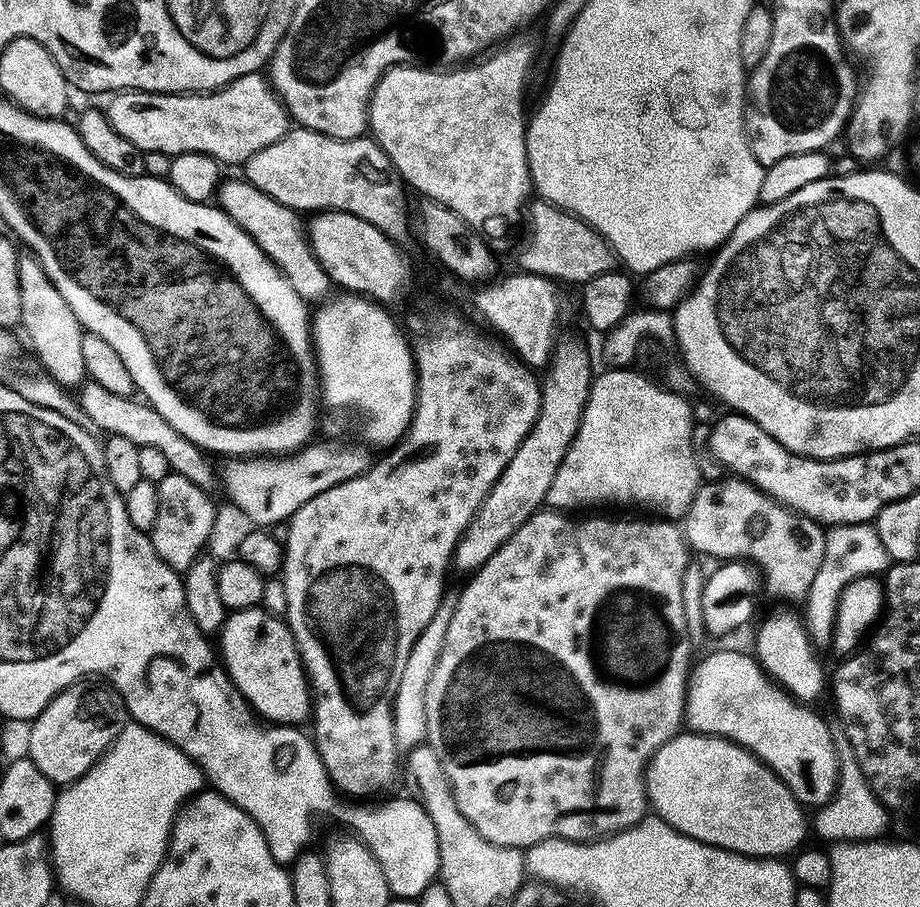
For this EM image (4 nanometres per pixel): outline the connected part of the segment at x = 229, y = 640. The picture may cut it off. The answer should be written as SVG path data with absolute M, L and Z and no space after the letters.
M263 607L232 612L224 624L222 633L224 652L222 648L222 664L236 689L241 692L252 706L253 712L259 714L265 721L276 726L304 726L314 716L314 693L308 683L308 672L300 657L300 649L292 637L292 629L279 615L273 614Z

